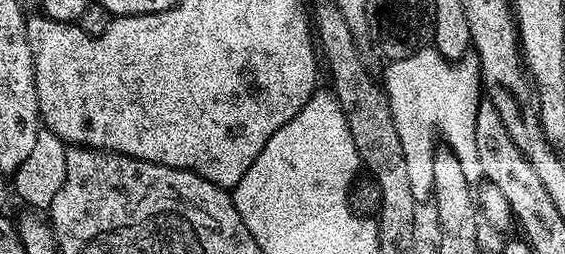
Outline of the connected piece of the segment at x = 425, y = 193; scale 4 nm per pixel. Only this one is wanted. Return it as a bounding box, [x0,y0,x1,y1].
[385,48,483,204]

